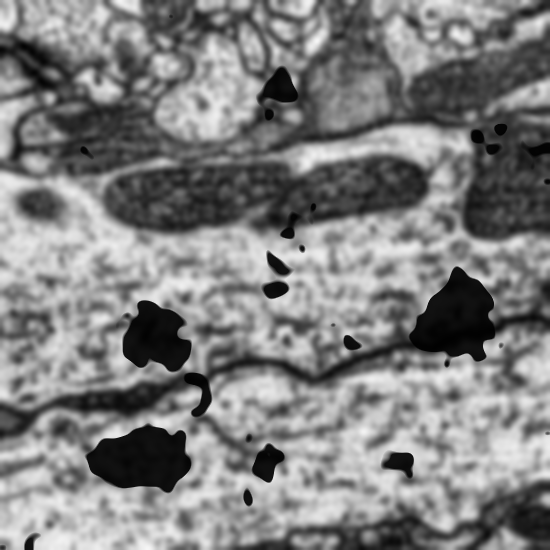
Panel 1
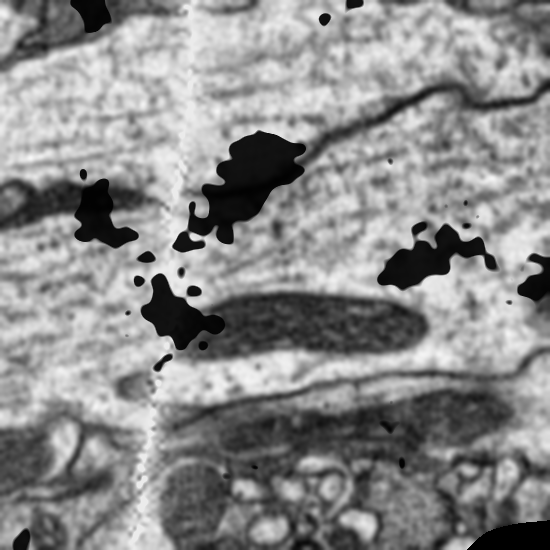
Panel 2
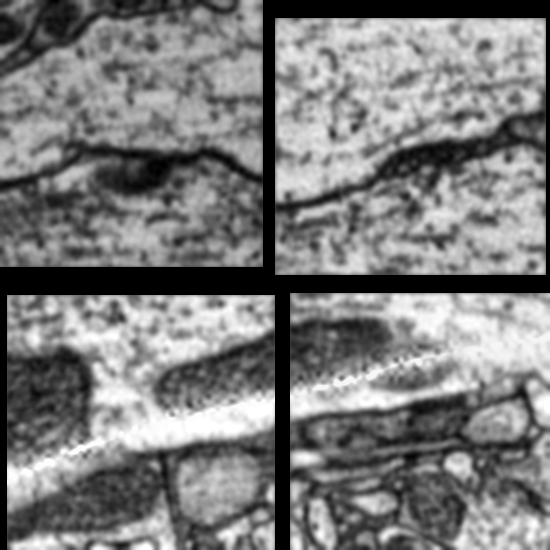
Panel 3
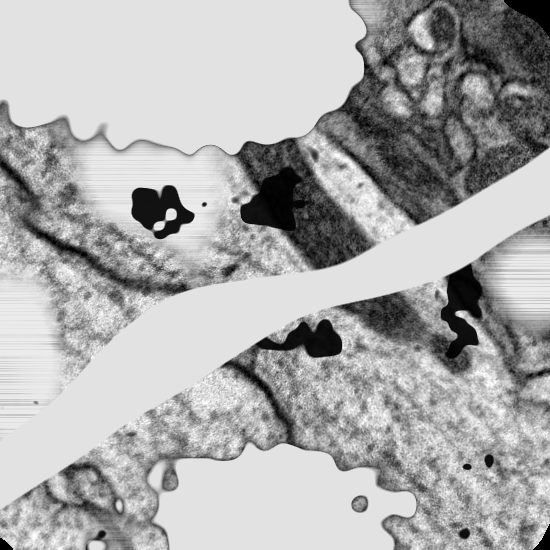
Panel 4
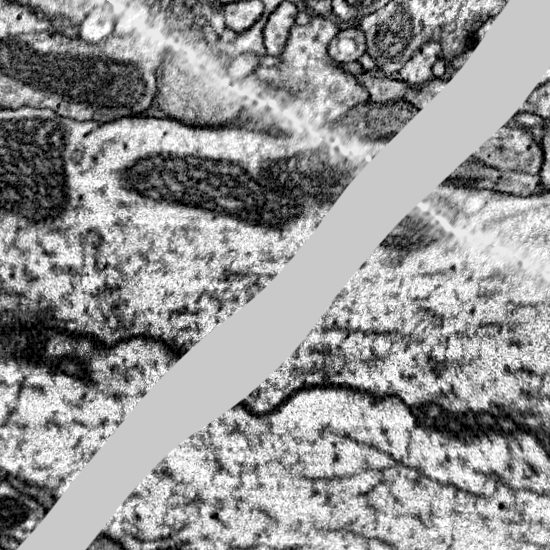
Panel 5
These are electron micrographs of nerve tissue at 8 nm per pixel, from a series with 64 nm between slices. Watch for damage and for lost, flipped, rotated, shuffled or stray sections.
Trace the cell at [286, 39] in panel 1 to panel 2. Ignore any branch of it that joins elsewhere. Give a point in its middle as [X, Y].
[329, 486]

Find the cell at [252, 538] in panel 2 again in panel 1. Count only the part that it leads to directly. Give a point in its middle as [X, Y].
[210, 0]

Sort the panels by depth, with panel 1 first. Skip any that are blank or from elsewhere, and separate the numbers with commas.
1, 5, 3, 4, 2

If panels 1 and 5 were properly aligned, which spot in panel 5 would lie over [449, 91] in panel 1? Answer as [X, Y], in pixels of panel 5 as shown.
[101, 89]

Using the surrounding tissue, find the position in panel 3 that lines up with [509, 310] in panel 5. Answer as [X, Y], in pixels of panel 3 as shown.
[499, 251]

